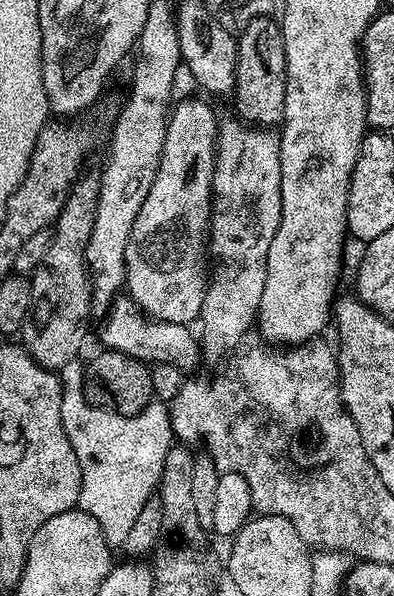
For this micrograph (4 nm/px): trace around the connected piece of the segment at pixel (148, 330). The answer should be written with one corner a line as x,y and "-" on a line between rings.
120,294
112,301
107,312
103,313
100,324
100,340
109,352
137,355
136,340
148,340
149,361
161,364
170,362
186,374
192,374
202,361
202,349
195,331
187,323
174,320
154,320
136,305
131,295

